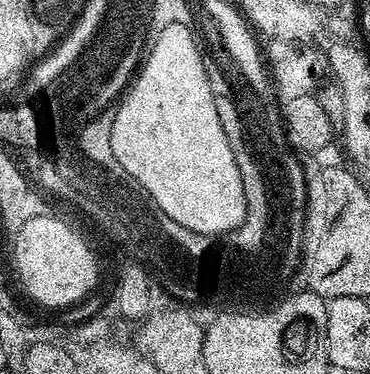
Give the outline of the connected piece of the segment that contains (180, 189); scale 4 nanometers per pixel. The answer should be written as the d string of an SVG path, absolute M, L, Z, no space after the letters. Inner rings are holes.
M172 23L169 27L159 30L152 38L151 44L147 49L147 56L140 66L139 72L132 78L127 92L120 98L116 106L114 126L111 127L111 151L114 152L115 159L143 187L143 191L150 196L153 203L157 204L163 214L175 219L175 222L189 229L191 232L204 235L206 238L213 239L218 235L229 235L233 230L240 228L245 222L245 196L243 195L243 179L239 179L239 167L235 163L235 155L231 155L231 143L227 143L227 135L223 131L223 123L219 123L219 111L215 111L215 99L213 98L213 81L209 73L205 70L205 61L201 58L201 49L197 46L194 30L182 24Z

